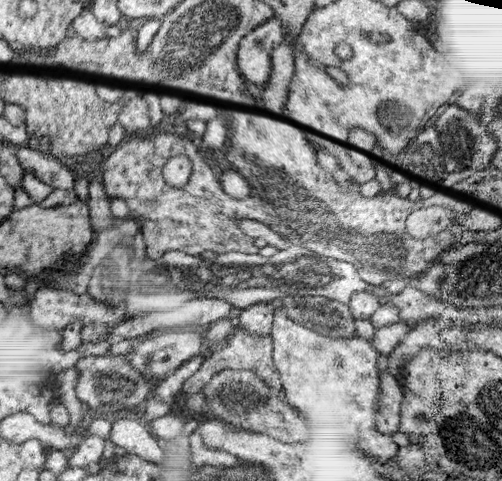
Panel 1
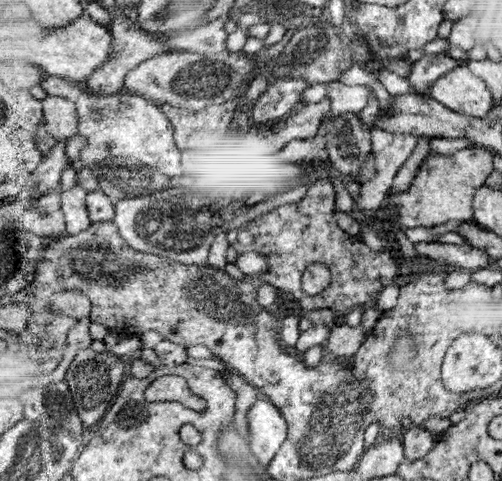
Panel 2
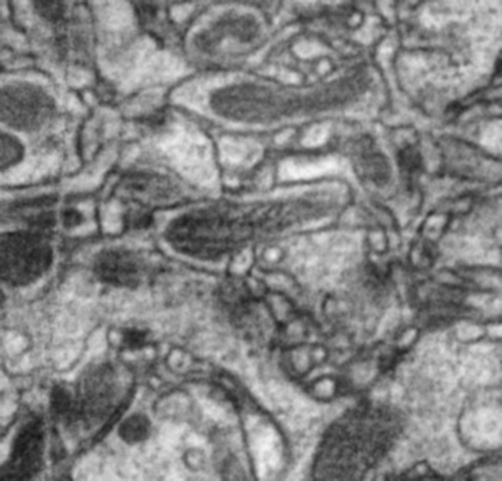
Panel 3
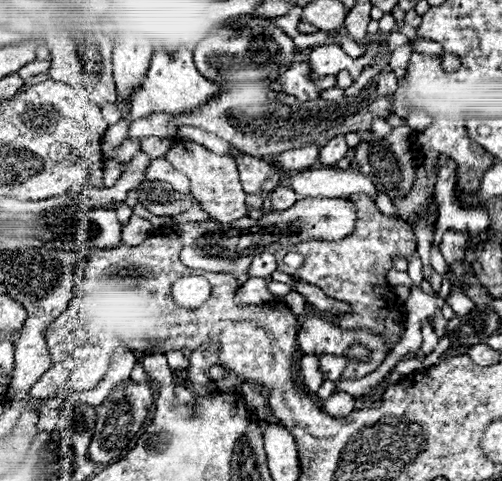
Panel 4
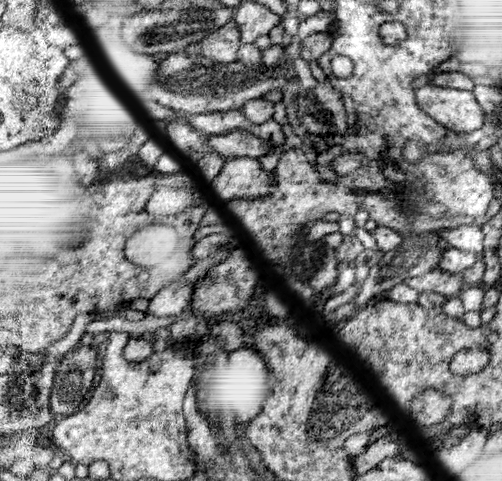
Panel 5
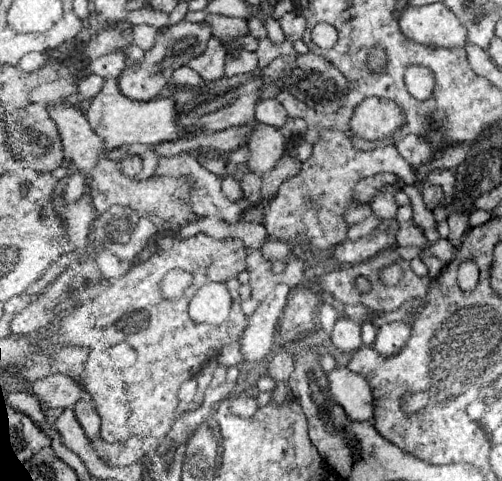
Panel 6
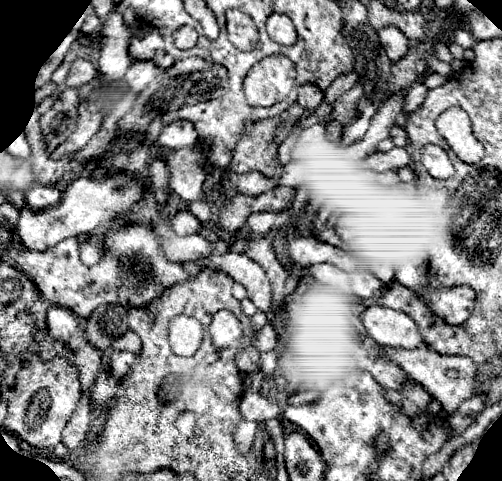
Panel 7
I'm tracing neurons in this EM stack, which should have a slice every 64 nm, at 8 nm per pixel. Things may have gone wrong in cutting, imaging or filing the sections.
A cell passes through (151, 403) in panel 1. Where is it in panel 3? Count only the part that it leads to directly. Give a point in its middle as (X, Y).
(321, 67)

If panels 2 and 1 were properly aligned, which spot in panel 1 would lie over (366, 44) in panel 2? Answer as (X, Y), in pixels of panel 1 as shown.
(62, 384)

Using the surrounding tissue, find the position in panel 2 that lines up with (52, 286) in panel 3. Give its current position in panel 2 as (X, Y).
(23, 286)

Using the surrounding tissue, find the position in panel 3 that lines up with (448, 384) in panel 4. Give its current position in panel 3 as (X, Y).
(428, 363)

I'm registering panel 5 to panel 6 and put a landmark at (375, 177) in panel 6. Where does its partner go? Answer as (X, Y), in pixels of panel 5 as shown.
(322, 214)

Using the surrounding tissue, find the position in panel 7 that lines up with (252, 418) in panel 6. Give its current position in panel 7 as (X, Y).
(320, 394)

